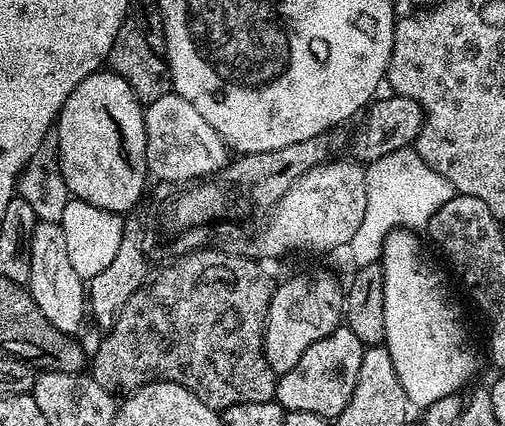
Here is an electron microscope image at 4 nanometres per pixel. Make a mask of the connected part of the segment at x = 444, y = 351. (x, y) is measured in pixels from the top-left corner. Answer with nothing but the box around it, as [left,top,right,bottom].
[382,230,476,408]

